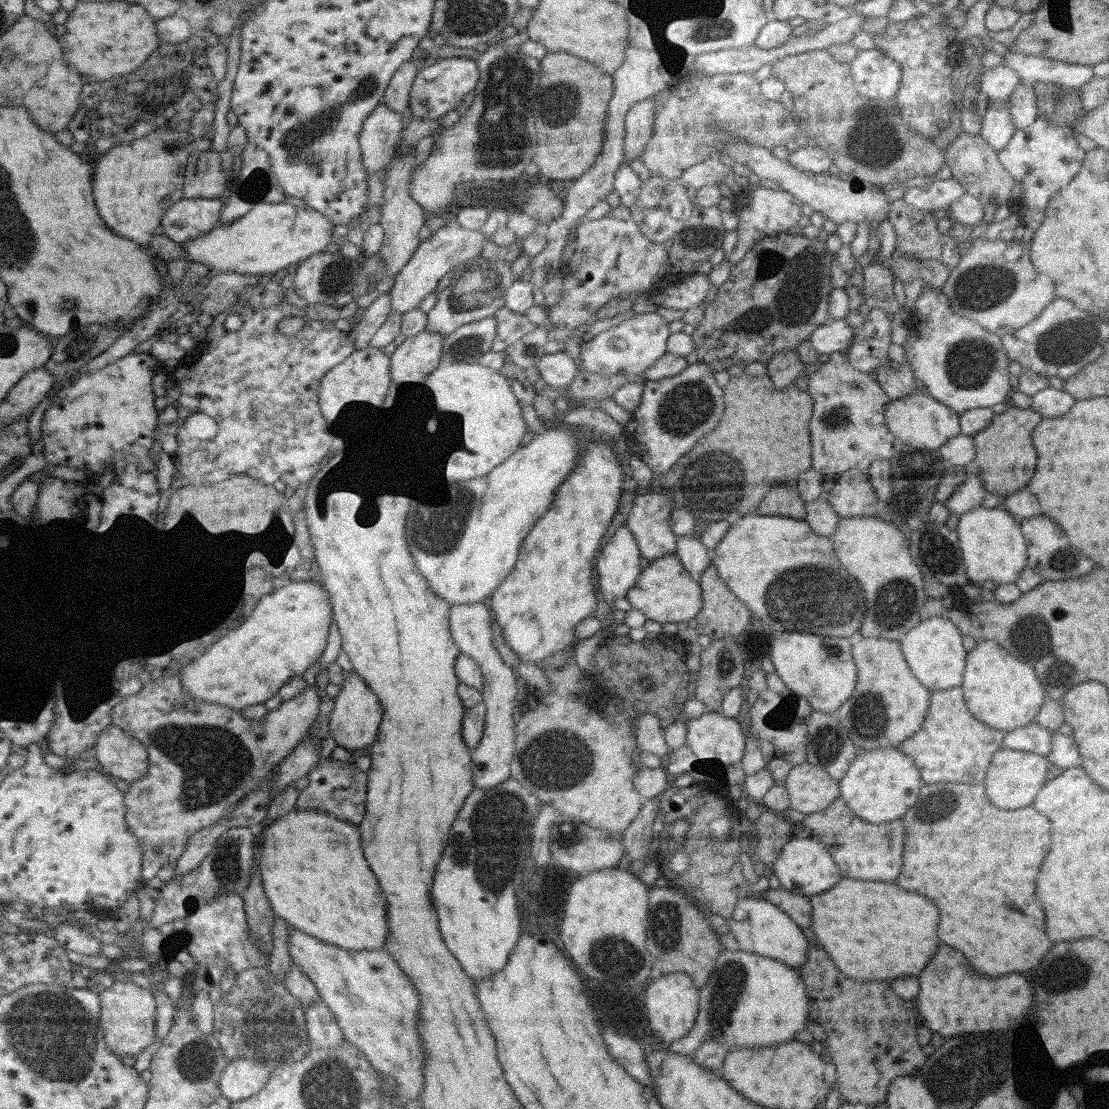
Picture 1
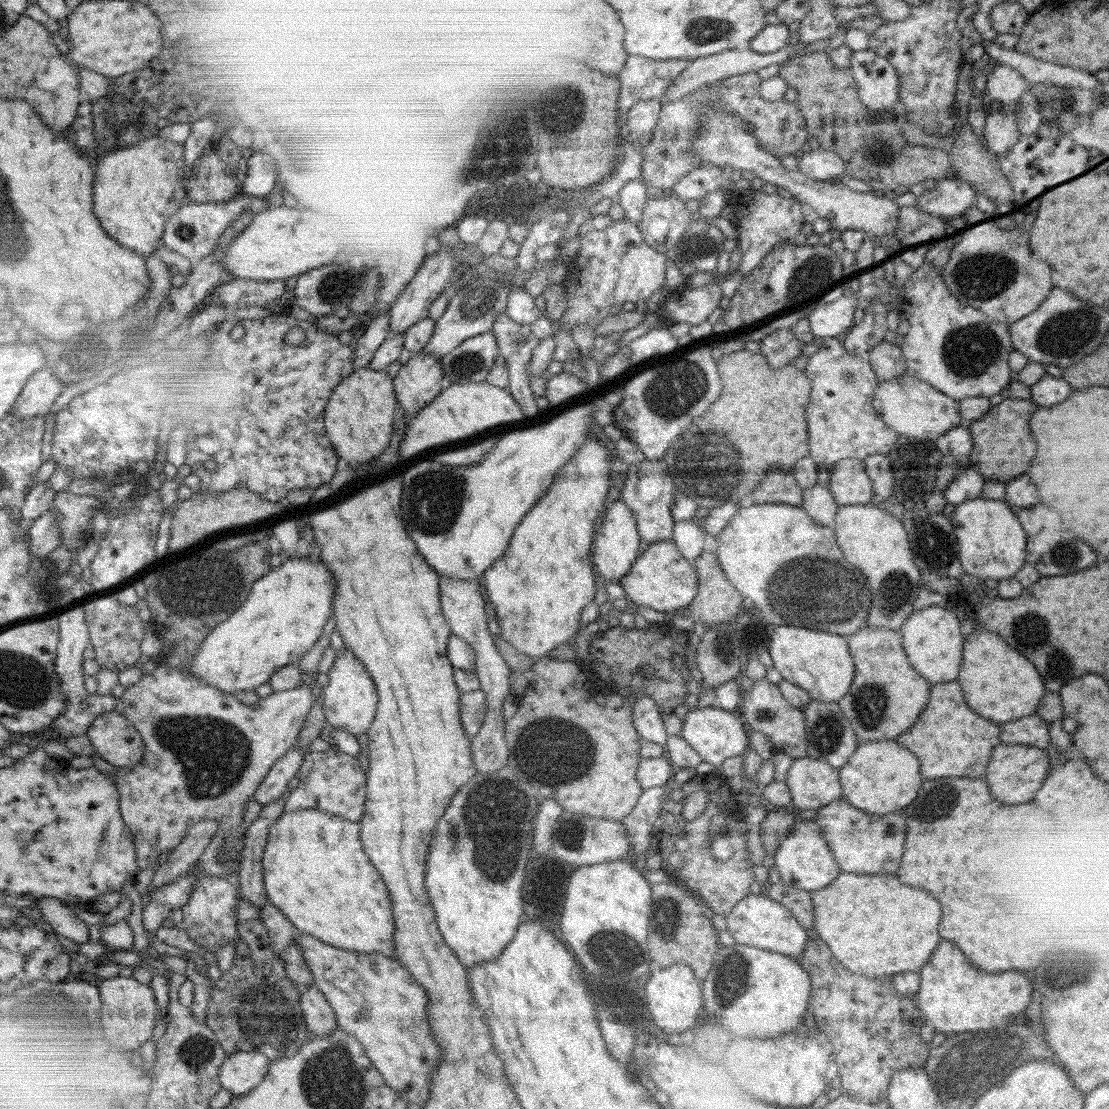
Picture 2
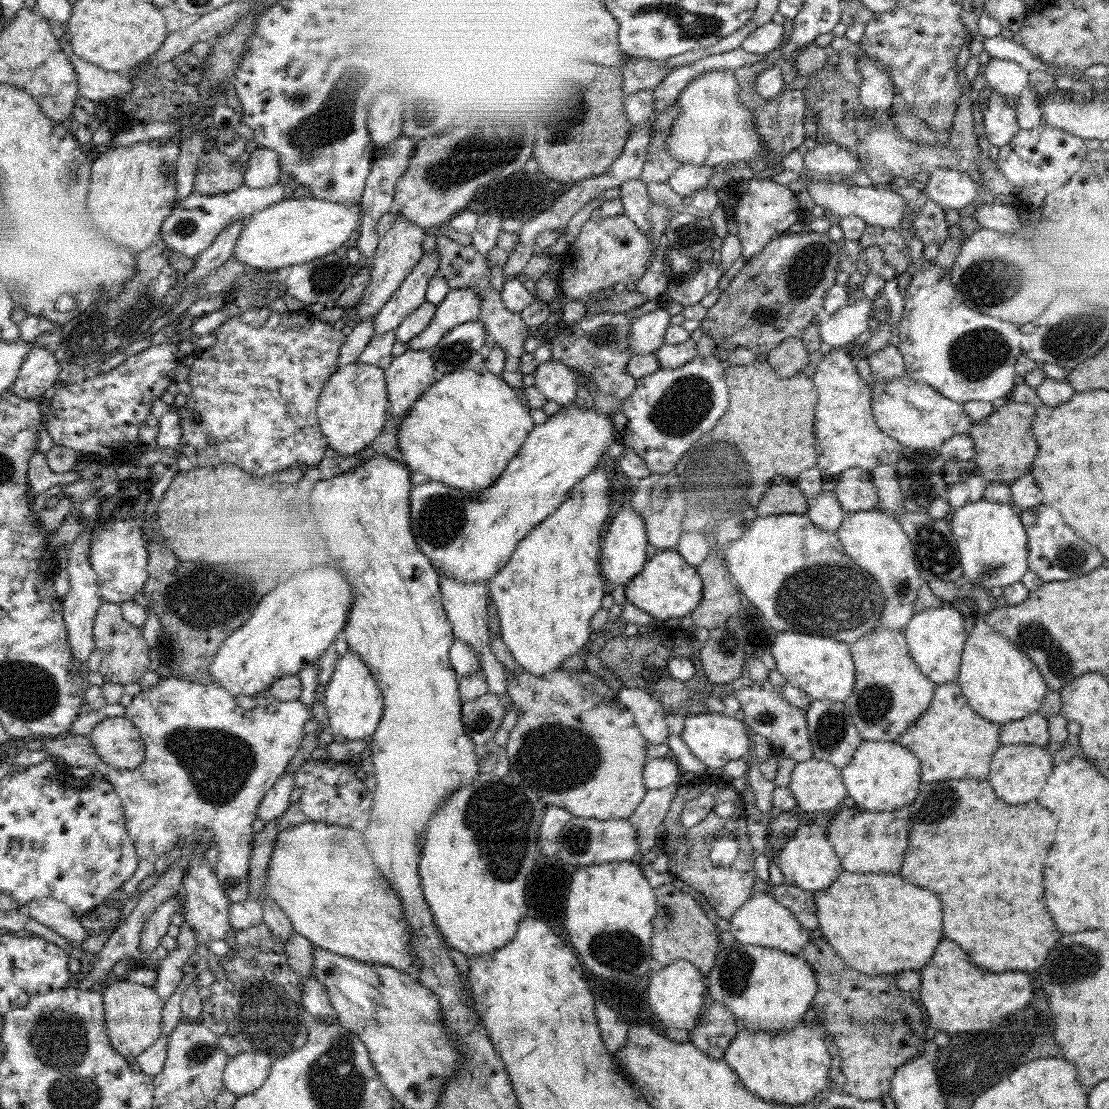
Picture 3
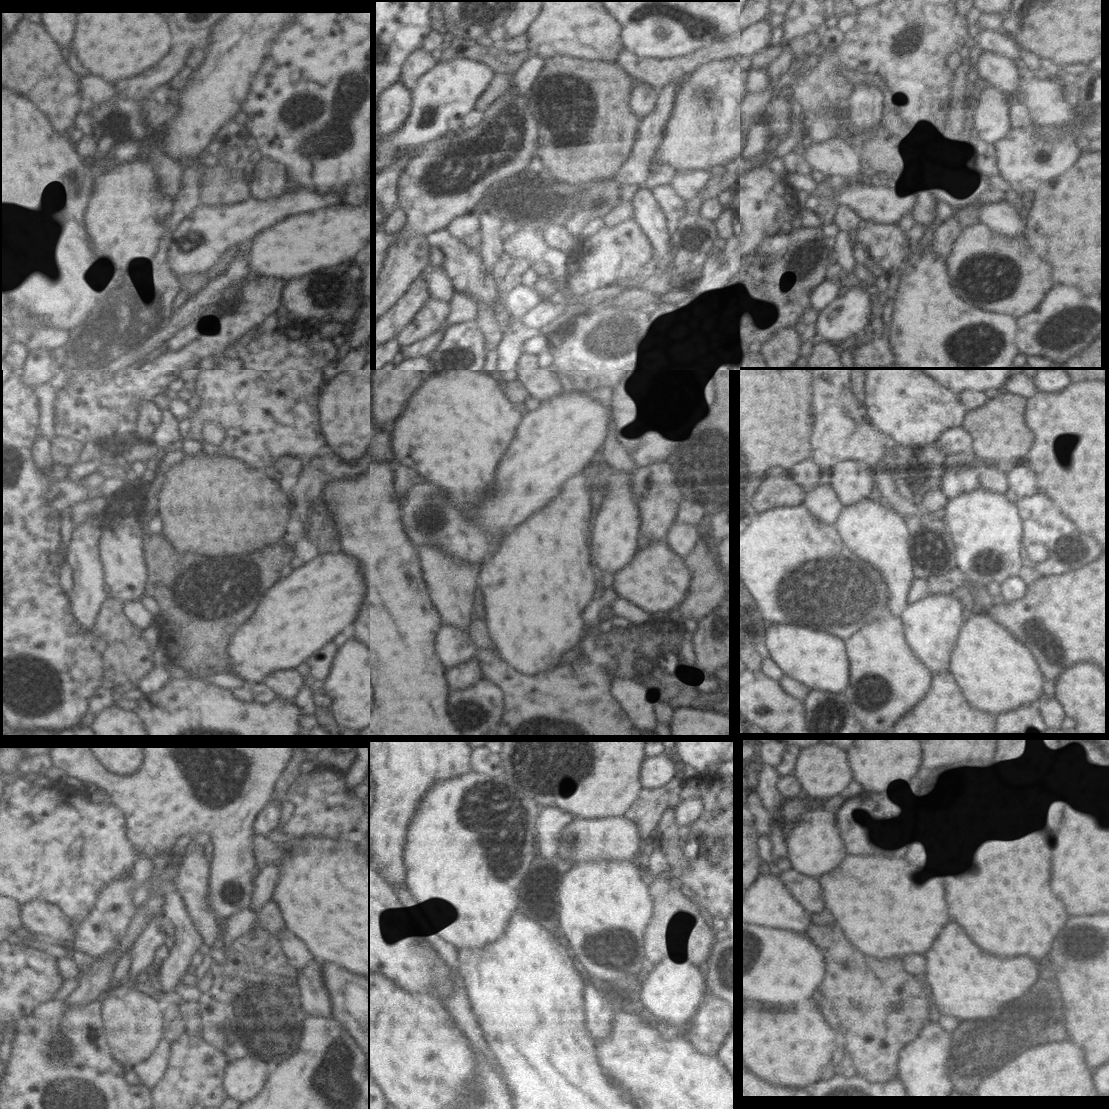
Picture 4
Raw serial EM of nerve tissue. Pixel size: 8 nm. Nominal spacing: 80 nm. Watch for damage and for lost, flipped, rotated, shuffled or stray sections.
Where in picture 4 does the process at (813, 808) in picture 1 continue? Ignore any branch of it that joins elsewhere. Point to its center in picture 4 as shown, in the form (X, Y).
(824, 771)

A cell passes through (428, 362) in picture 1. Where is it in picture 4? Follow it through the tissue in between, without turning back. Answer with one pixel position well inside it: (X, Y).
(397, 377)

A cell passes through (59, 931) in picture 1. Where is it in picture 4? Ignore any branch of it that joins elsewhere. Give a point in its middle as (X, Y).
(42, 918)

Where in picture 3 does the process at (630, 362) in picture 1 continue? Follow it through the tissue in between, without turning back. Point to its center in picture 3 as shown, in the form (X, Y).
(649, 332)

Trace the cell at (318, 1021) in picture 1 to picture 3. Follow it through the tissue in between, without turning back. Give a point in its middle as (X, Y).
(315, 999)

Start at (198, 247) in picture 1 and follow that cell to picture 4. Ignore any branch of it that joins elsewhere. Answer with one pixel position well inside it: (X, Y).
(297, 245)

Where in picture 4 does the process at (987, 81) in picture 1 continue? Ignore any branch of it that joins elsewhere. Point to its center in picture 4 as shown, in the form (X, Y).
(999, 71)

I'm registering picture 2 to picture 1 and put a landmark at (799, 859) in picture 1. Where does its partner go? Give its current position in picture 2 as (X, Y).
(798, 856)

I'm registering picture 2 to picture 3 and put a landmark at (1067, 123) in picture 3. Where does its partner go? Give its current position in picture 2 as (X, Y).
(1070, 130)

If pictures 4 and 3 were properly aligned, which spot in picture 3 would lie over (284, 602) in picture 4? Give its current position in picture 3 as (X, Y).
(281, 607)

